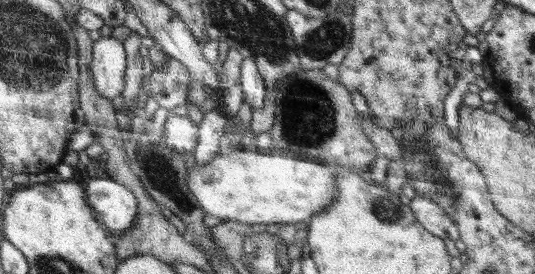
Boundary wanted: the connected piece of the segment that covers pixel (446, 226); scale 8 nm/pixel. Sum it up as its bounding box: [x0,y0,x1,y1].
[410,195,460,241]

